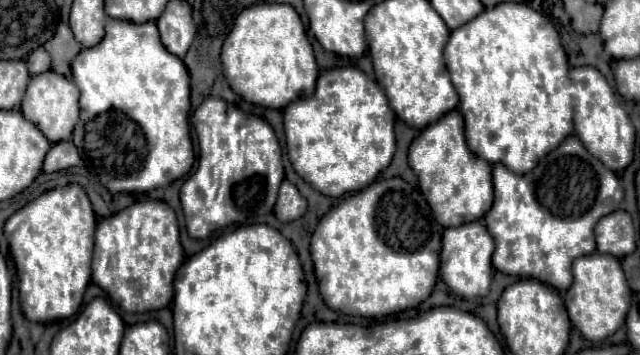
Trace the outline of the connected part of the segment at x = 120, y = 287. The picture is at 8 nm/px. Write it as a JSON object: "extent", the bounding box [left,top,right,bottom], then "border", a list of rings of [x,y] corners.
{"extent":[91,201,184,313],"border":[[[139,201],[100,219],[94,234],[91,280],[121,309],[145,313],[163,309],[174,296],[176,271],[184,262],[175,211],[165,201]]]}

